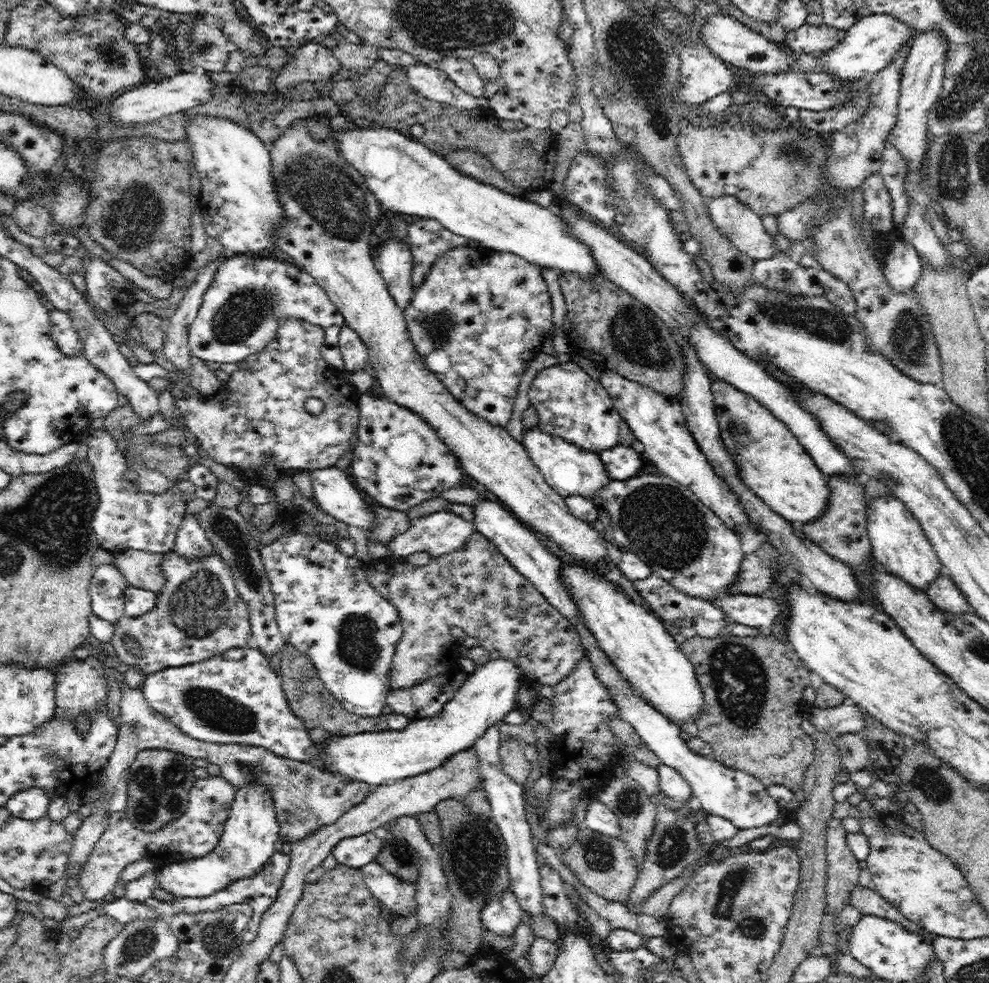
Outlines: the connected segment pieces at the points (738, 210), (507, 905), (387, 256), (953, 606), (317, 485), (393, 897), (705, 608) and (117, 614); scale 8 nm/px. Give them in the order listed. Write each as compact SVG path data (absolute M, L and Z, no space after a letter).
M726 195L706 201L712 222L730 244L756 261L774 254L774 237L768 235L760 217L738 197Z
M506 889L501 895L492 897L482 910L481 921L483 928L492 931L496 935L512 935L516 926L522 920L523 909L518 903L512 889Z
M394 236L392 240L387 239L381 244L376 259L390 295L402 310L410 307L414 297L415 289L411 283L412 258L409 245Z
M942 572L926 588L925 593L939 609L952 611L956 614L972 610L966 597L964 597L964 593L958 589L946 572Z
M334 465L310 471L310 477L313 486L313 496L317 500L317 504L319 504L318 509L334 516L337 520L345 522L347 525L358 526L358 528L362 528L366 532L376 526L376 515L370 509L372 503L362 494L362 491L358 490L348 470L341 470Z
M378 861L369 862L360 870L370 893L379 899L382 908L386 908L391 914L398 917L408 918L410 914L413 916L417 914L417 891L413 882L396 878Z
M651 573L644 580L634 582L634 585L642 598L648 602L649 608L657 613L664 622L670 620L675 624L681 624L687 634L695 633L702 638L716 638L718 635L724 635L724 628L728 626L729 620L724 615L724 611L711 601L684 594L657 573Z
M113 563L98 566L89 586L92 613L116 624L124 615L123 600L127 585L124 575Z

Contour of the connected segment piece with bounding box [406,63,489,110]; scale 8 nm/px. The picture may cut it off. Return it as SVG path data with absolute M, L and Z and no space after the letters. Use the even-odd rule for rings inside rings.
M416 63L407 67L410 84L427 100L447 103L452 107L472 110L489 107L488 99L474 97L465 93L442 69L429 67L424 63Z

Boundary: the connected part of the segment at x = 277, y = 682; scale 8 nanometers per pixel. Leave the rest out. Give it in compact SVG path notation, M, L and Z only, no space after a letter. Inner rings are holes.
M251 641L240 648L228 649L225 653L202 662L165 668L145 675L140 691L154 710L170 718L192 738L216 744L261 746L278 756L310 763L311 766L324 770L317 745L310 739L302 719L292 713L288 706L279 673L270 665L270 658Z

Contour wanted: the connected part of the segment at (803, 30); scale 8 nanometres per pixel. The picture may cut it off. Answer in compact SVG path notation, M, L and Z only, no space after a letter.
M804 23L798 30L786 31L785 43L797 53L820 53L823 55L833 46L839 45L846 30L822 23L814 26Z

